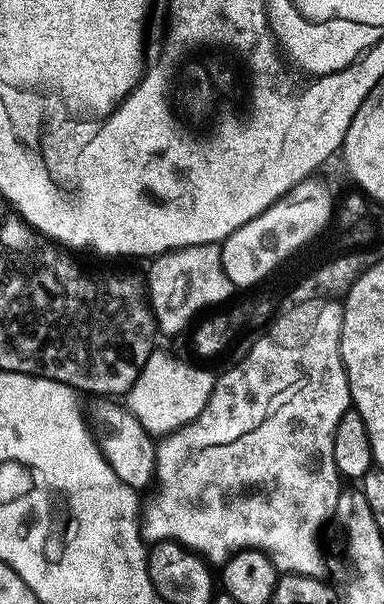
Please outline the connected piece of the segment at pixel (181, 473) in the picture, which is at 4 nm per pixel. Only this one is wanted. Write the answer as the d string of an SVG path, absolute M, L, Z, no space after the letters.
M341 345L337 348L328 350L328 354L314 354L318 356L318 360L308 360L306 354L296 356L296 360L300 362L300 368L294 370L280 370L286 378L292 378L292 382L284 388L266 388L266 408L262 418L244 434L240 434L238 424L230 422L230 412L226 412L226 396L224 396L224 384L230 384L232 390L232 380L258 380L258 376L264 370L272 370L276 366L272 364L254 364L256 356L248 356L243 353L240 358L239 366L219 373L214 383L214 391L208 400L208 404L204 408L204 412L200 412L200 416L196 416L196 420L192 420L188 424L184 424L179 430L173 430L171 434L165 435L157 443L154 451L154 473L158 484L158 491L154 494L154 499L150 503L145 503L144 513L140 518L140 529L143 539L155 542L177 542L180 546L194 551L195 554L203 556L205 561L211 567L218 568L228 561L234 554L238 554L242 550L260 550L274 561L275 568L282 574L302 574L305 578L322 578L326 570L326 558L322 555L322 546L318 543L318 533L329 523L334 517L334 509L338 503L338 494L344 488L343 479L340 477L336 468L336 460L332 456L332 444L334 443L334 433L336 432L336 424L340 424L340 416L344 416L346 410L351 409L350 385L346 379L346 369L342 363Z

